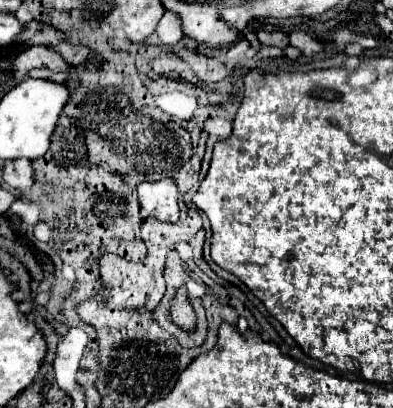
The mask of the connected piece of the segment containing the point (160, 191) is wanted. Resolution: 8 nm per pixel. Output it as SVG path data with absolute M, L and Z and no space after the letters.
M165 177L161 181L143 181L137 191L139 205L147 211L147 215L169 223L175 223L179 219L179 191L177 183L171 177Z

